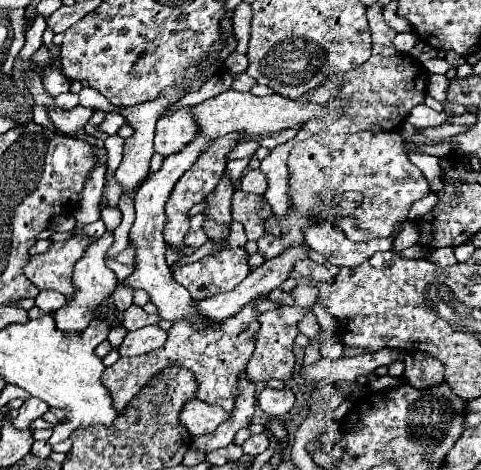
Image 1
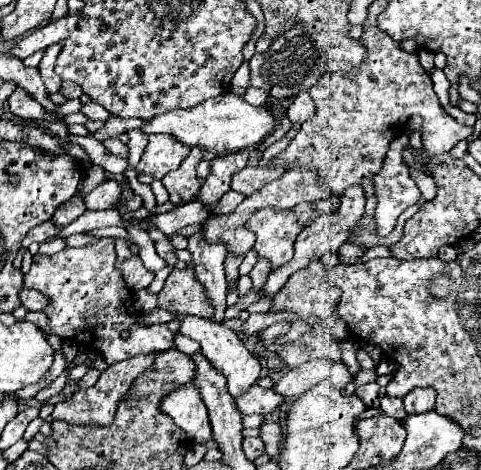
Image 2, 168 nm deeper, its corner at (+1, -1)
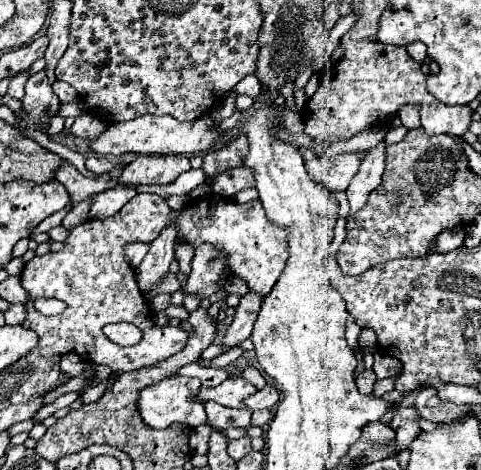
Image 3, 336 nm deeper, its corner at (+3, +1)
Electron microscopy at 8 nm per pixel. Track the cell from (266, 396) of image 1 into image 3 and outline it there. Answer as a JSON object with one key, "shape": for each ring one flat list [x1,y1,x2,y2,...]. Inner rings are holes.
{"shape":[[236,376,236,378,226,378,222,384,218,384,214,388,202,388,198,394,198,400,202,400,202,402,214,400,228,408,246,408,244,406,246,396,252,396,256,390,258,388,252,386,250,382,246,382,242,376]]}

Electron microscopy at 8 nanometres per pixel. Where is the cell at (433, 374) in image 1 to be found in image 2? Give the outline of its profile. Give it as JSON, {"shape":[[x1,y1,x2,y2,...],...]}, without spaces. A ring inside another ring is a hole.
{"shape":[[414,388,406,398,404,398,404,408,406,414,422,414,430,412,434,408,436,392,432,388]]}

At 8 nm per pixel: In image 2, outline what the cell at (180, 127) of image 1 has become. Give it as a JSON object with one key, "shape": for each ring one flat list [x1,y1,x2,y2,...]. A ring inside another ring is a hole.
{"shape":[[152,134,136,166,138,180,142,184,152,184,154,180,164,178,168,172,176,170,188,154,190,154,188,146,180,146,176,138,168,138,164,134]]}

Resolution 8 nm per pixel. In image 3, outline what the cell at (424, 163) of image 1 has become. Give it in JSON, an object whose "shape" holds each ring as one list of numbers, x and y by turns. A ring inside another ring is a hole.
{"shape":[[414,106,402,108,402,112,398,112,398,116,400,116,400,120,402,120,402,126,406,126,408,130,420,126,420,116,418,116,418,110,416,110]]}

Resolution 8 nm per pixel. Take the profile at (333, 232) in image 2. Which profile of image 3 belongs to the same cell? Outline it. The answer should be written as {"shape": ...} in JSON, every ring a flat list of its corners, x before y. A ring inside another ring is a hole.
{"shape":[[380,142,376,148,372,148,368,152,368,156,364,158,364,162,360,164,360,170,356,172,356,176,352,178,346,196,350,202,350,214,358,212,372,190,376,190,382,184,382,174,384,174,384,142]]}

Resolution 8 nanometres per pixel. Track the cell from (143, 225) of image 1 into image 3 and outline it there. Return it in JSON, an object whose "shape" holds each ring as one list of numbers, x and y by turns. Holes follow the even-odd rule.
{"shape":[[116,186,106,192,100,192,100,194,96,194,94,204,90,208,90,218,112,216,112,212,118,212,134,196,136,196,136,190,128,188,128,186]]}

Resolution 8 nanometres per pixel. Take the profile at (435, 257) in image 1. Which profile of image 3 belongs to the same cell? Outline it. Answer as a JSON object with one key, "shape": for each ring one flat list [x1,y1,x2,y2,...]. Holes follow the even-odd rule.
{"shape":[[462,228,444,230,444,232,436,238,432,250,434,250,434,252,440,252,440,254,446,254,446,252,452,252,452,250,460,248,462,242,464,242,464,230,462,230]]}

